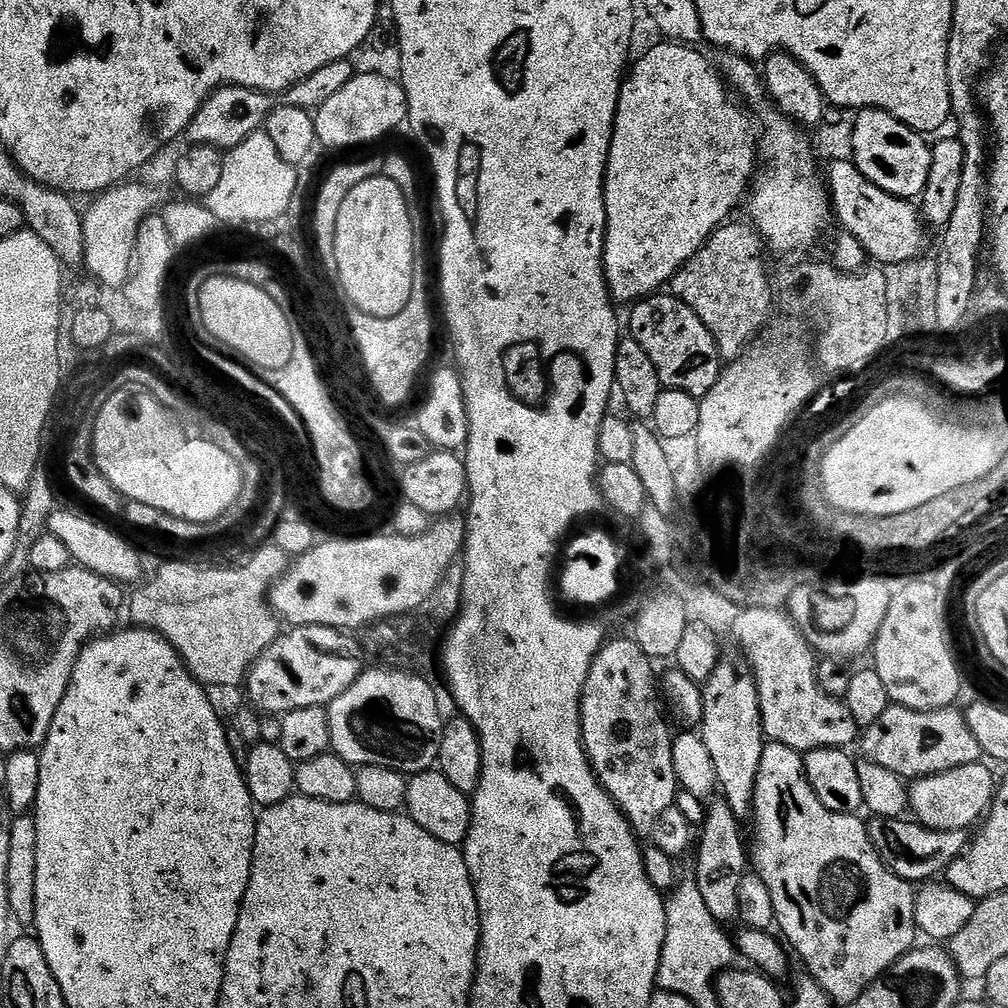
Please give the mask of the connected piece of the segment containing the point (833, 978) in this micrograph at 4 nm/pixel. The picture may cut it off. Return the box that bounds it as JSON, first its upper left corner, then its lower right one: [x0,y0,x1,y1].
[750,743,918,1006]

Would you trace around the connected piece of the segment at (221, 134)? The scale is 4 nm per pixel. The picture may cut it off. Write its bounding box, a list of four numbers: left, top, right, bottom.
[186,84,278,150]

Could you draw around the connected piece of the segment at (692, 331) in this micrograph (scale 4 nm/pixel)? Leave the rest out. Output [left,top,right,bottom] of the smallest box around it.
[626,294,722,398]

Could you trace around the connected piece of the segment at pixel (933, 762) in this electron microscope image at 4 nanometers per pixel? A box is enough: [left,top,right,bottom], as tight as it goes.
[863,706,982,782]

